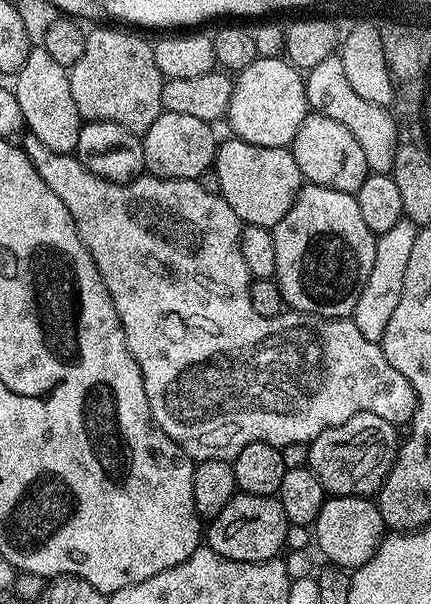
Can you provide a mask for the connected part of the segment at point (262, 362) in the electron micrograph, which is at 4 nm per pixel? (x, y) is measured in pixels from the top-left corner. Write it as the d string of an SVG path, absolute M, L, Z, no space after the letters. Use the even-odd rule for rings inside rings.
M24 135L21 147L27 157L33 162L37 174L45 178L45 186L65 202L65 206L71 211L73 222L79 231L81 242L89 250L109 294L113 298L113 306L121 318L121 326L125 330L125 342L129 346L129 354L137 362L141 370L141 378L145 386L145 398L149 398L149 410L155 424L167 435L181 451L191 457L192 461L201 460L230 460L234 461L245 446L253 442L265 442L282 450L286 444L301 442L310 445L325 430L329 430L338 424L349 422L362 412L377 414L377 418L385 418L396 426L410 425L415 413L415 391L413 386L401 374L401 370L393 370L393 366L385 358L382 347L379 344L369 342L361 330L357 330L354 319L340 318L337 320L324 320L317 316L308 316L306 312L294 310L284 311L282 316L273 318L261 318L249 306L249 286L253 279L251 271L245 266L245 258L241 258L241 246L239 245L239 233L241 222L237 214L225 202L222 196L203 189L198 180L163 180L159 176L140 174L134 180L125 184L113 184L93 174L74 155L65 152L49 150L35 136Z

